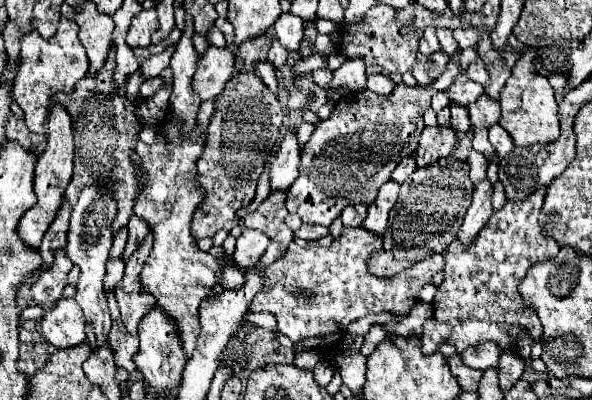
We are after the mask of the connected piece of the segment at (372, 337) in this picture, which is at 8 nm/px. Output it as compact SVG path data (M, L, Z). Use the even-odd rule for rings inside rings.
M379 325L372 326L364 337L364 344L360 350L361 354L367 358L374 351L375 347L388 336L392 336L392 333Z

